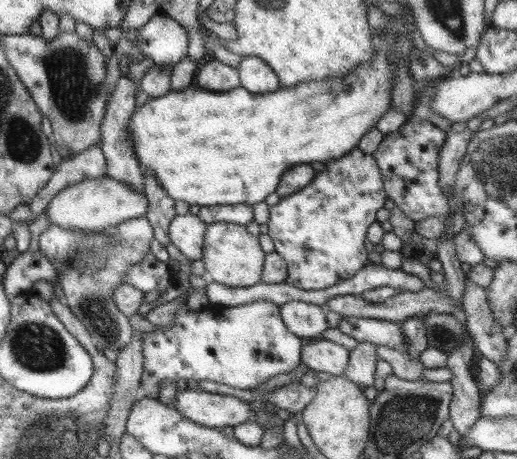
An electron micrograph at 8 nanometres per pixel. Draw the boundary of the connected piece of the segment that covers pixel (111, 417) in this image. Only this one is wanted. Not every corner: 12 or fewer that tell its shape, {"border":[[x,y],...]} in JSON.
{"border":[[144,333],[115,361],[116,382],[105,420],[105,437],[117,443],[126,433],[133,405],[145,397]]}

